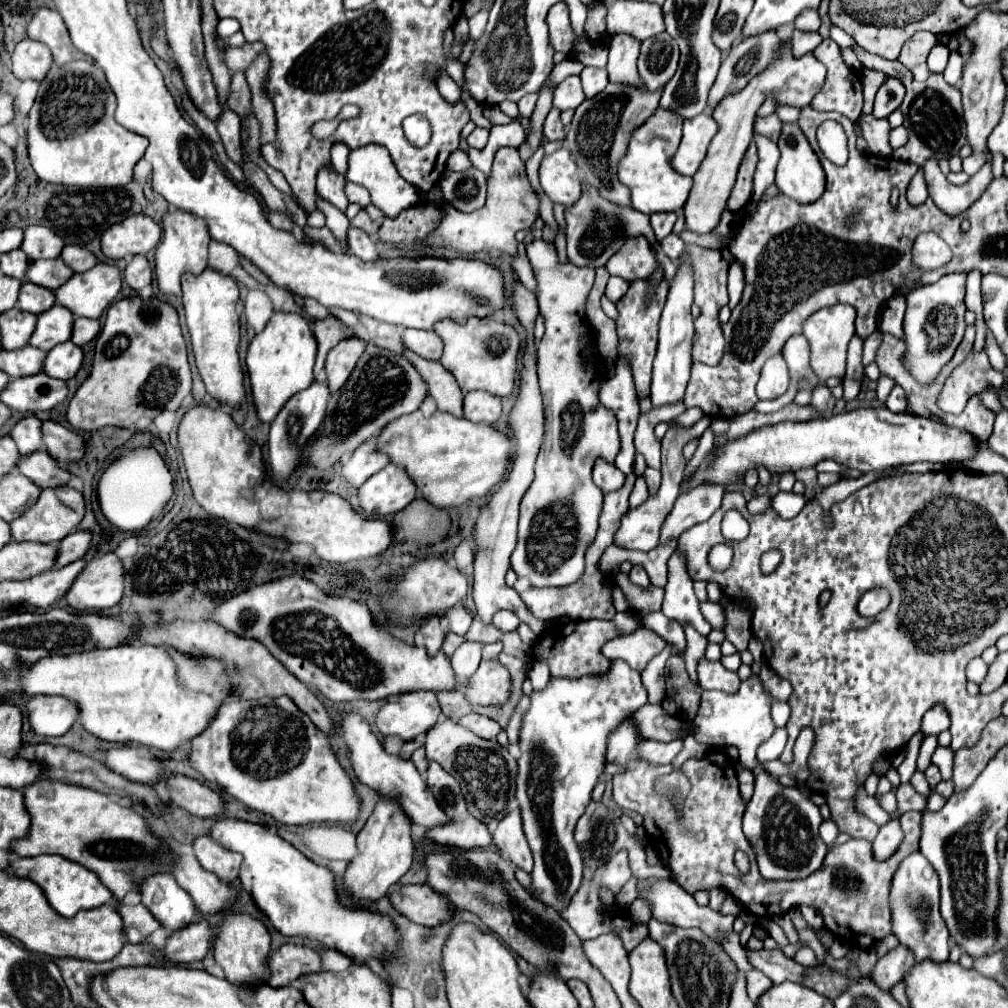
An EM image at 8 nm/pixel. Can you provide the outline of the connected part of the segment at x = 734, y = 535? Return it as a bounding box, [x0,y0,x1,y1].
[724,510,749,540]

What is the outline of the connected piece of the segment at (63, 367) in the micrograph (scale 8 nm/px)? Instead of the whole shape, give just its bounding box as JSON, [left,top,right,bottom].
[42,341,82,379]

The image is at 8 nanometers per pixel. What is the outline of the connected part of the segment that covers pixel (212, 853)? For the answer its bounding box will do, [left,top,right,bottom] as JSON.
[194,837,242,883]

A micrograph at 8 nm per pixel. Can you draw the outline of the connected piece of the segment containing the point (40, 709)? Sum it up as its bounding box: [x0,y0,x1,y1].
[28,695,78,737]

